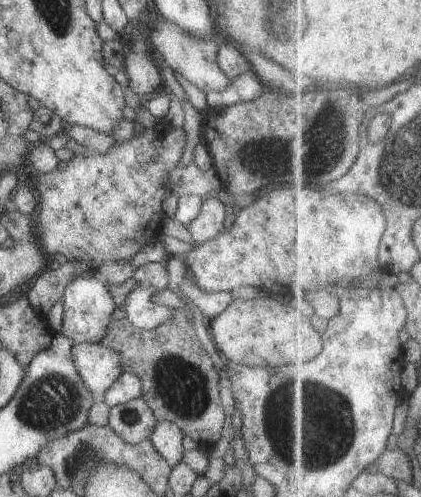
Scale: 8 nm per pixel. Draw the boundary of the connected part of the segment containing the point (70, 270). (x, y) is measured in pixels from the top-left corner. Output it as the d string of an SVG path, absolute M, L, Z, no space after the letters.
M70 263L60 265L60 268L44 268L37 276L34 286L30 288L27 299L30 306L46 317L50 309L61 299L66 285L76 276L84 272L93 272L84 263Z

